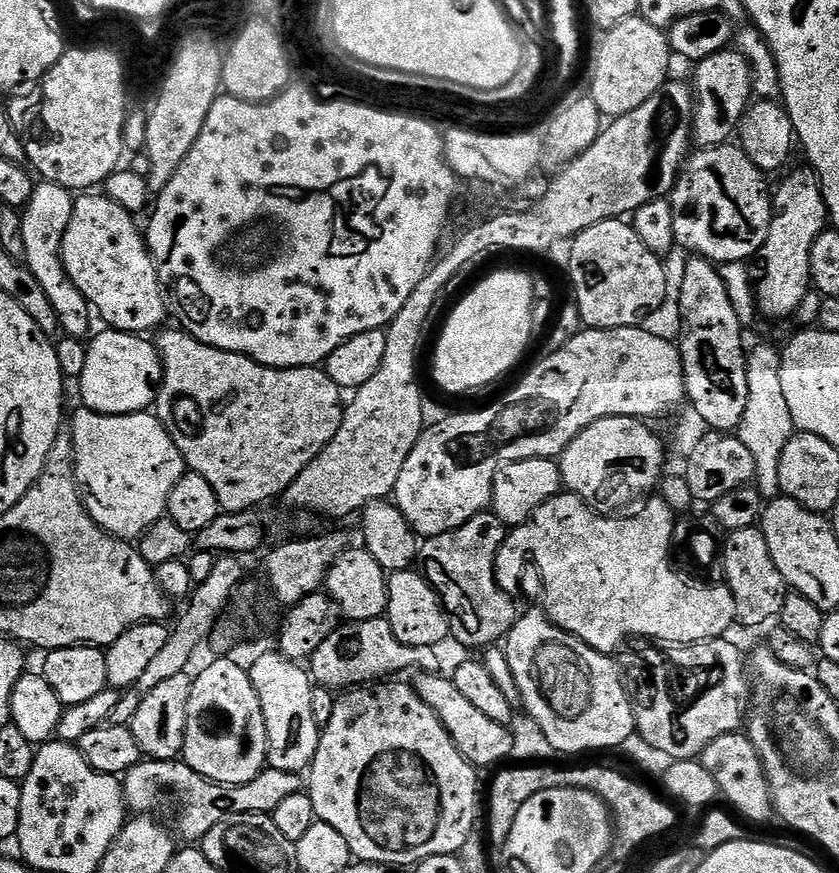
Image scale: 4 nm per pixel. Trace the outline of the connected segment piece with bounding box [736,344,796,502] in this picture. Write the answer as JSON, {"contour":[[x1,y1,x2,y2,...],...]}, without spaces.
{"contour":[[760,344,747,353,746,411,736,435,755,458,756,479,759,494,767,502,781,496,778,482,778,462,786,448,786,442,795,435,796,427,790,415,790,406,783,397,781,380,781,349,772,344]]}

